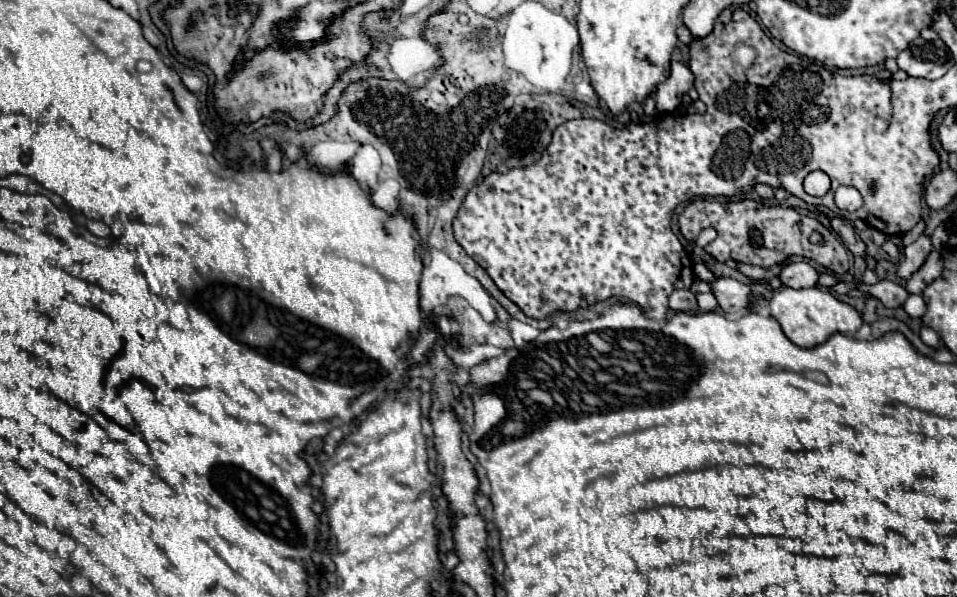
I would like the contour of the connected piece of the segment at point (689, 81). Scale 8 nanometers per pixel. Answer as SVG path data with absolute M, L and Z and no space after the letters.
M672 62L670 76L662 84L658 84L656 90L658 112L674 112L680 106L682 96L688 94L688 90L692 88L692 84L694 84L694 74L690 72L690 68L680 62Z

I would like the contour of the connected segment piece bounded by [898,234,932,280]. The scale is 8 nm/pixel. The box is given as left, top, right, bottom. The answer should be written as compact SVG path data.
M922 234L914 244L910 244L910 246L904 248L904 260L898 266L898 276L908 280L922 266L922 262L928 258L930 252L932 252L930 236Z

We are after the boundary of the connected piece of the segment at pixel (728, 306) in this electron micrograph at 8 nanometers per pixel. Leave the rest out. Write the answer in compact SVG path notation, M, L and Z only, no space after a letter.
M718 278L716 282L712 282L712 288L714 288L714 296L716 296L720 308L726 314L744 312L750 304L752 290L748 284L742 284L732 278Z

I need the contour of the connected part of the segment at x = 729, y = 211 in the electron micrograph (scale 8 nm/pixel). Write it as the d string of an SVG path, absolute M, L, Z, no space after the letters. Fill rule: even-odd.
M696 200L690 202L678 218L680 232L686 240L696 240L704 228L714 228L718 238L706 246L706 252L716 258L718 262L736 260L744 264L764 266L770 268L774 264L784 262L788 256L804 256L816 260L818 264L830 268L836 274L844 274L850 268L850 258L838 234L826 226L822 226L816 218L796 212L794 208L764 208L754 200L740 200L740 202L716 202L716 200ZM818 230L824 234L824 244L816 246L808 240L808 234Z

